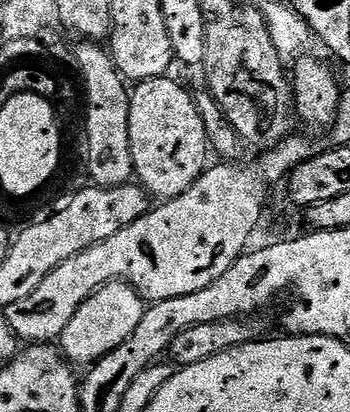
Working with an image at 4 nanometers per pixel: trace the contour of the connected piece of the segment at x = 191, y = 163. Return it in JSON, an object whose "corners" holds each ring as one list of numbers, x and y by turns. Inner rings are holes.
{"corners":[[170,75,138,81,130,89,129,146,138,183,166,202,185,194,209,167,209,145,195,97]]}

